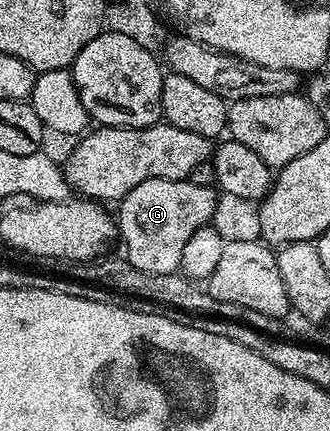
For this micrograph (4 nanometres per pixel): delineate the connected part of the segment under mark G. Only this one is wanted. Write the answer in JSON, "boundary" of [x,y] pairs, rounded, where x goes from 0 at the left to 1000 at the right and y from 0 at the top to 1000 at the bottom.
{"boundary":[[[573,415],[424,420],[355,473],[352,536],[382,571],[376,596],[436,633],[530,636],[570,550],[639,515],[661,457],[648,434],[582,429]]]}

